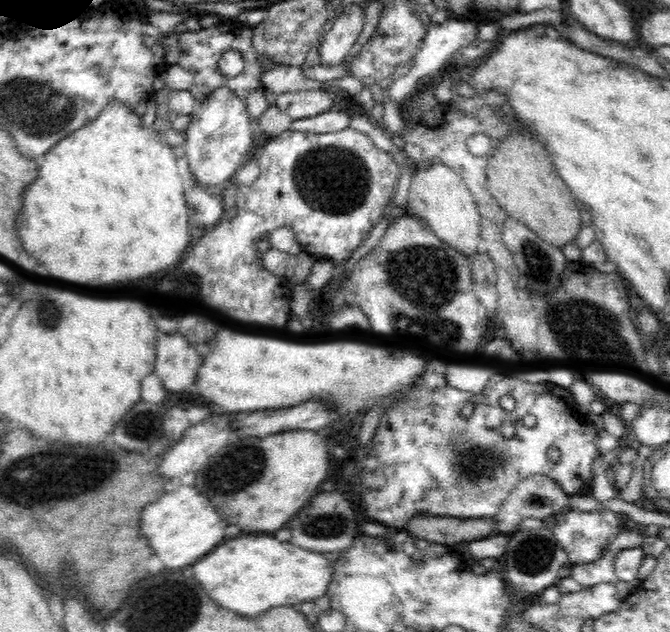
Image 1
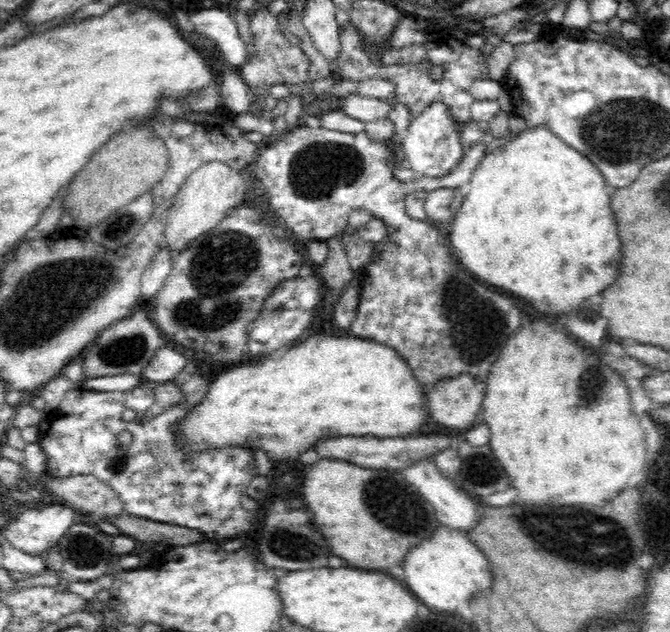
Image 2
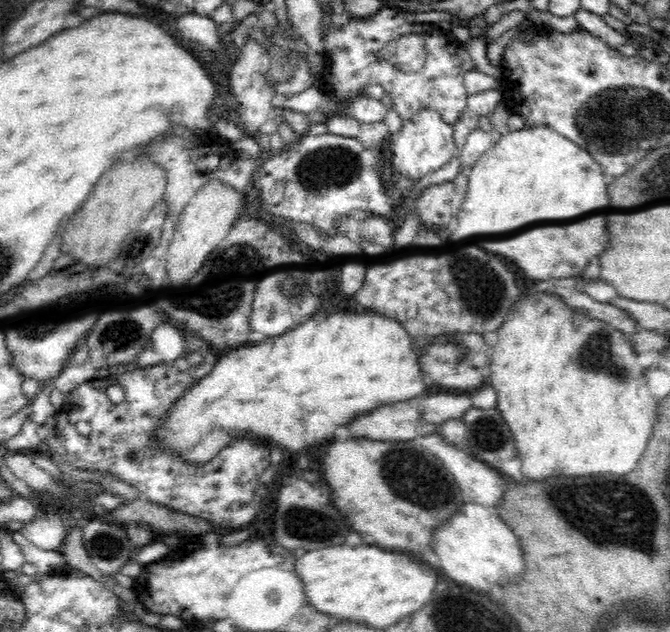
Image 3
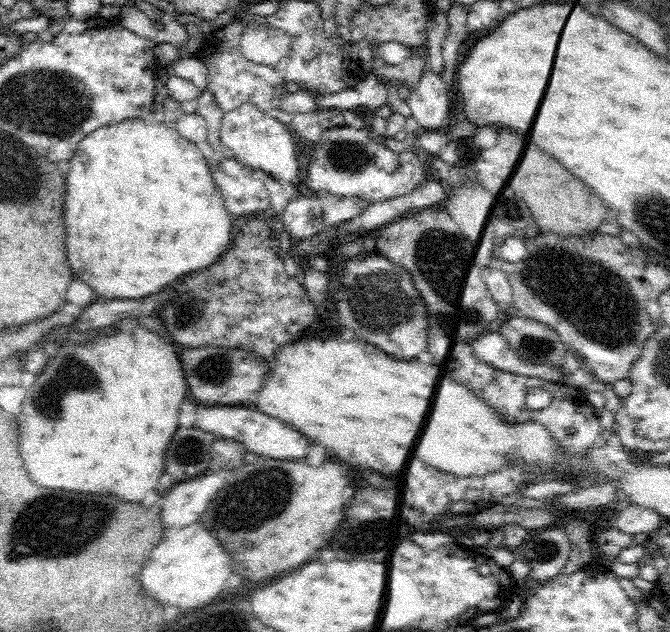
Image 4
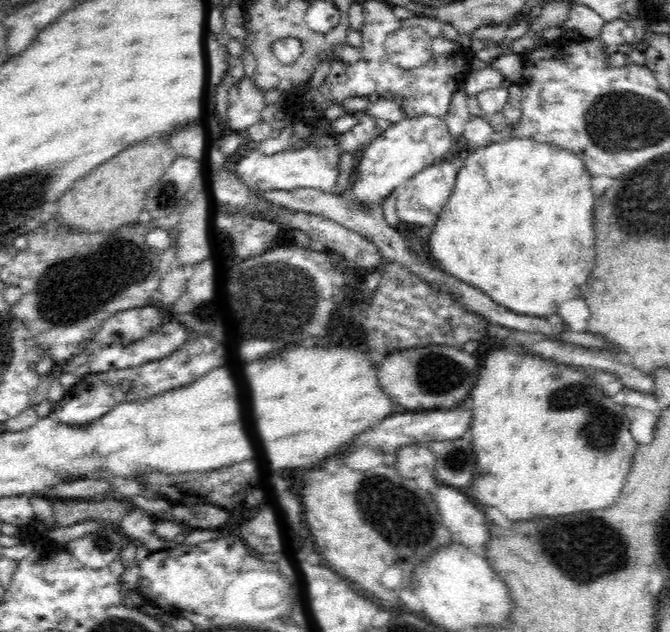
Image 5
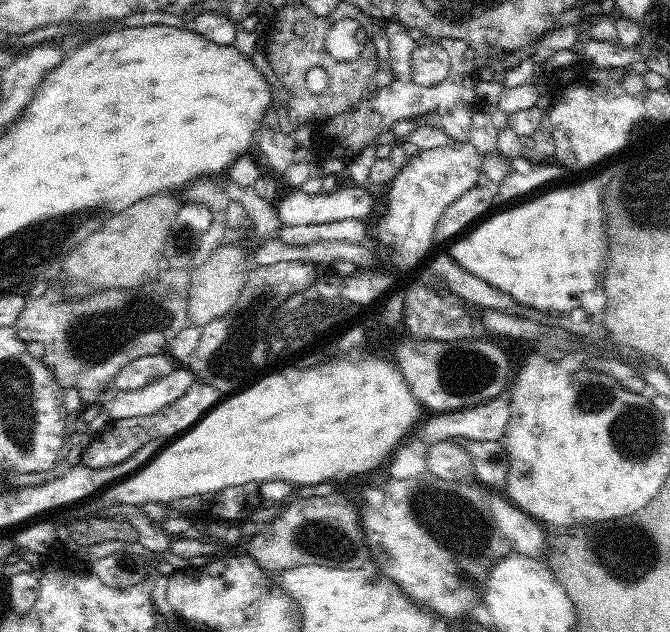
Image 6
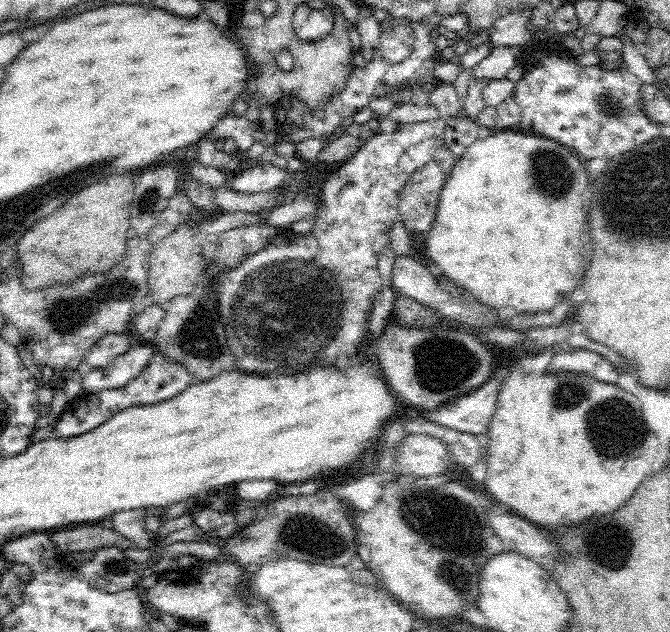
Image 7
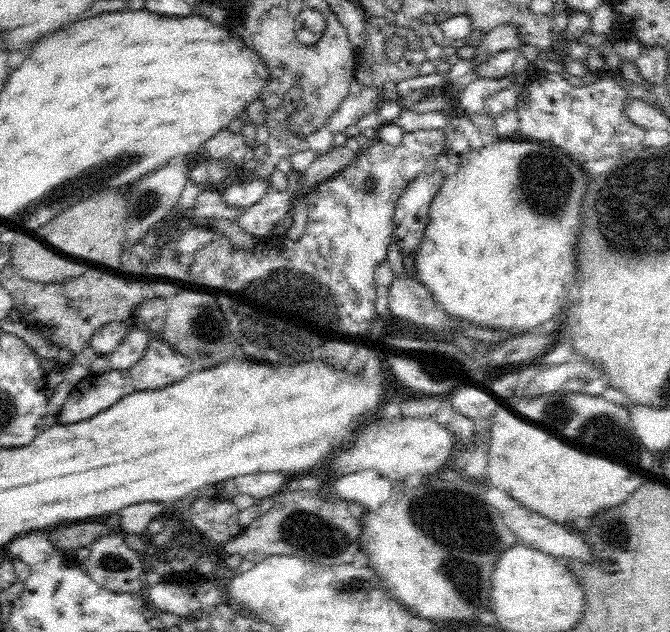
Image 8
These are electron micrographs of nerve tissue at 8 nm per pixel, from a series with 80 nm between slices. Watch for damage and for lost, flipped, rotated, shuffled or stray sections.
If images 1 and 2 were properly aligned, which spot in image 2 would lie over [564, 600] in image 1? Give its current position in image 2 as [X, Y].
[49, 589]

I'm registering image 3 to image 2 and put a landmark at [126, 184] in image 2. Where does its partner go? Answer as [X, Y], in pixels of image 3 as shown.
[129, 207]

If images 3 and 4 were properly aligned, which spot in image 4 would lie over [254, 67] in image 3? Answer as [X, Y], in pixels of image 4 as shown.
[424, 55]

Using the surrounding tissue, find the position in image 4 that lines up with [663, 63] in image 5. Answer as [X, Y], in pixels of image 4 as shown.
[12, 43]

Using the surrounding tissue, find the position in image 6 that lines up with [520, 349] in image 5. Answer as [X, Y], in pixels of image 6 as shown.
[550, 344]

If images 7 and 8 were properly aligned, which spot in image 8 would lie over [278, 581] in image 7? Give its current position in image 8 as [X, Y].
[279, 578]

